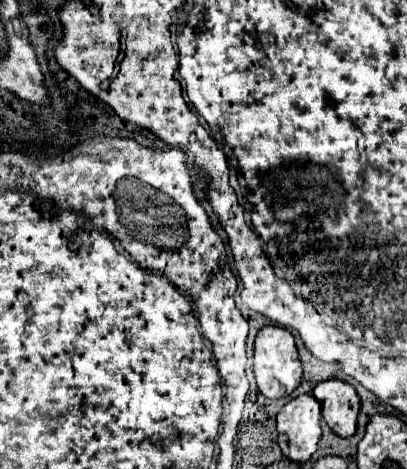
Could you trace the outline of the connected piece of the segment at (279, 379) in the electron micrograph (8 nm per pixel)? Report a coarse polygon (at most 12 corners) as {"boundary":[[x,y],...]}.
{"boundary":[[262,327],[254,377],[268,399],[290,395],[302,363],[290,331]]}

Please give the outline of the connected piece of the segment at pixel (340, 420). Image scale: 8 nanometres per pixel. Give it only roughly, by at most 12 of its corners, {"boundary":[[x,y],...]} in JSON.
{"boundary":[[328,379],[312,395],[340,437],[356,433],[360,397],[350,383]]}

